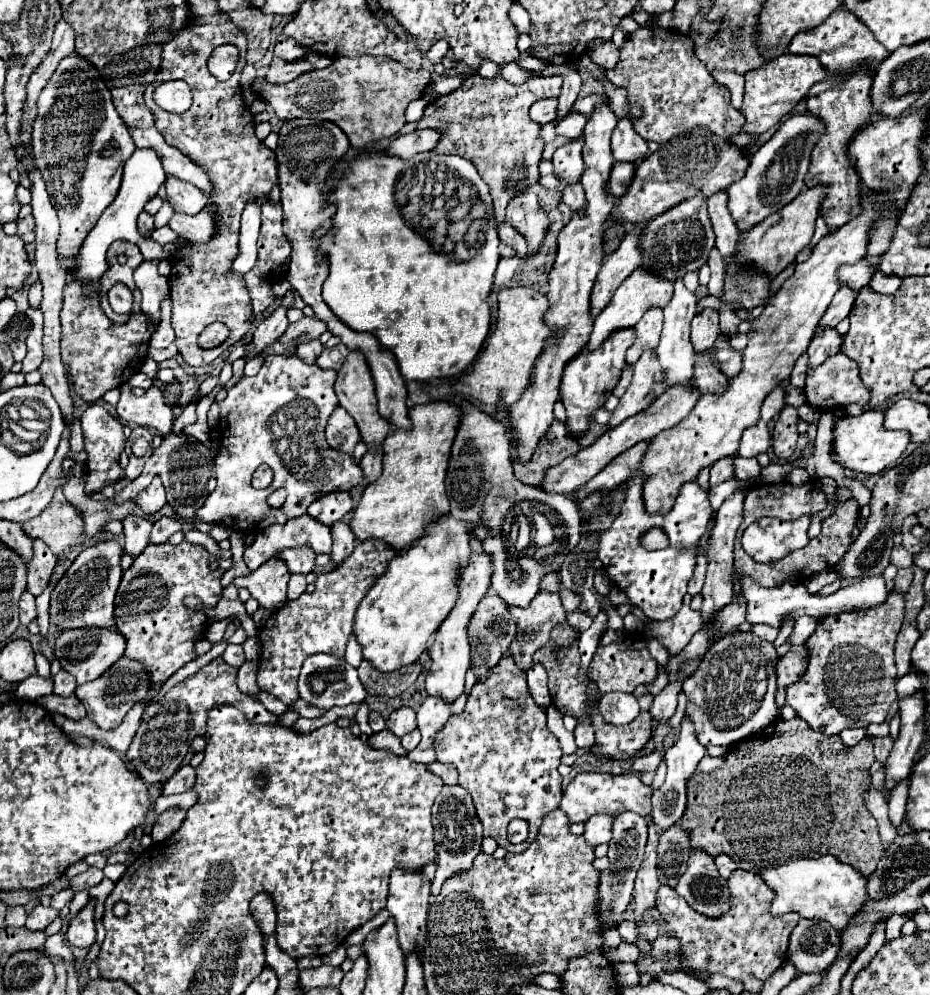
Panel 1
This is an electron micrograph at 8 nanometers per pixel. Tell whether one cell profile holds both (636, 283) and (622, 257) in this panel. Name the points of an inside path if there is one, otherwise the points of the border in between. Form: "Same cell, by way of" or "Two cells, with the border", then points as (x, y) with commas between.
Two cells, with the border (594, 319), (606, 308), (606, 305), (609, 305), (617, 288), (640, 267)

